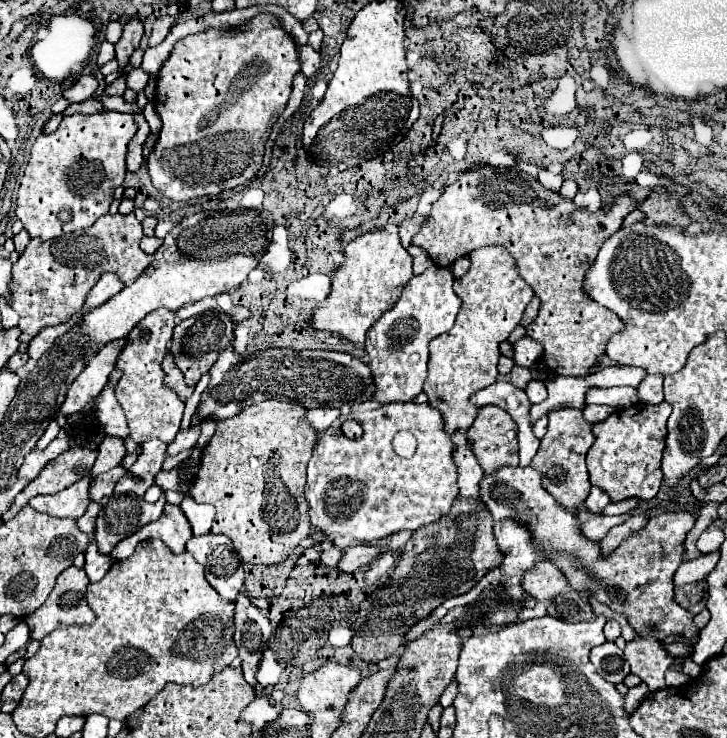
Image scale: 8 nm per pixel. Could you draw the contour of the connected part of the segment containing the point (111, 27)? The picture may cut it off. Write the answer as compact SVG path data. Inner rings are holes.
M109 21L107 31L105 31L105 39L109 43L117 43L119 37L121 37L121 31L123 31L123 23L121 21Z

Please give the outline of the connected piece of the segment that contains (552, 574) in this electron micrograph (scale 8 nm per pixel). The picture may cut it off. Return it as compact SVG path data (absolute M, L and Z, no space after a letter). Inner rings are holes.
M537 561L523 577L523 589L537 601L551 601L567 589L563 573L549 561Z

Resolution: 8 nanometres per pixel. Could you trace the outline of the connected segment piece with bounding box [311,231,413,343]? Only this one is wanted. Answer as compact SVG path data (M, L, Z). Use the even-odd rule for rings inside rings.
M373 231L365 233L357 239L353 239L345 247L345 263L335 271L333 283L331 283L331 295L315 309L311 317L311 325L321 331L339 333L341 337L353 341L353 343L365 343L367 329L381 317L383 311L391 309L397 299L401 297L401 291L405 283L413 277L413 257L407 253L407 249L401 245L399 235L387 233L387 231Z

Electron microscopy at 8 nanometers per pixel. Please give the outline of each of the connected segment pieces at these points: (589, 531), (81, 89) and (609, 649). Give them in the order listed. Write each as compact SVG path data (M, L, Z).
M623 513L623 515L581 515L581 529L585 533L585 537L593 539L593 541L601 541L607 531L615 525L625 523L625 519L629 519L631 513Z
M87 73L87 75L81 75L79 81L77 81L71 89L67 89L63 95L65 95L65 99L69 99L71 103L81 103L81 101L85 101L85 99L91 99L93 93L97 91L97 87L99 87L97 77L95 77L93 73Z
M603 643L599 647L593 647L591 651L591 663L595 665L597 673L617 685L623 681L623 677L629 673L629 663L623 657L623 651L615 643Z

